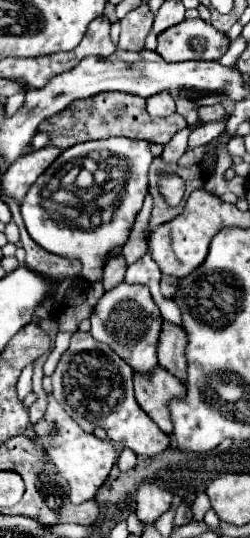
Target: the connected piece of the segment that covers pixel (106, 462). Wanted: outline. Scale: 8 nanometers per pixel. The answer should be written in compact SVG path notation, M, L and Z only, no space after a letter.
M49 395L49 407L45 417L33 427L35 441L47 451L45 463L53 465L53 471L61 475L69 483L69 499L73 503L83 503L95 497L97 489L105 483L115 459L117 451L109 441L97 439L93 433L85 433L67 413L57 405L55 397Z

